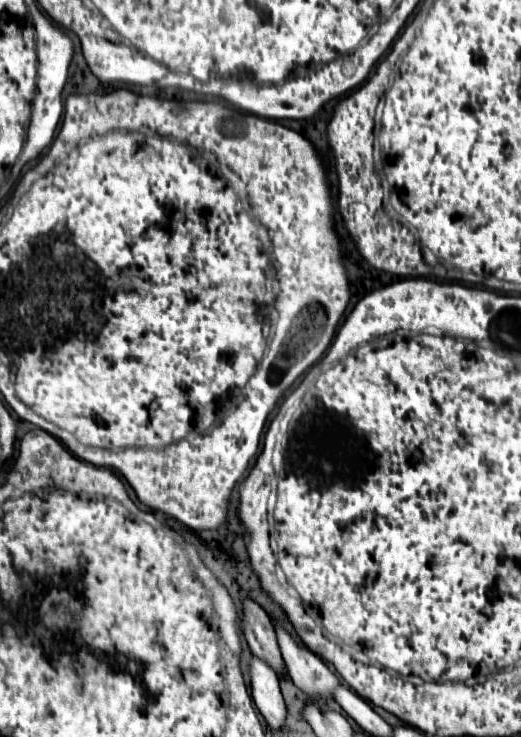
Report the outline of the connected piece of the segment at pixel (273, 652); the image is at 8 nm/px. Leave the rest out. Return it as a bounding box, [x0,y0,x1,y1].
[241,598,283,670]

